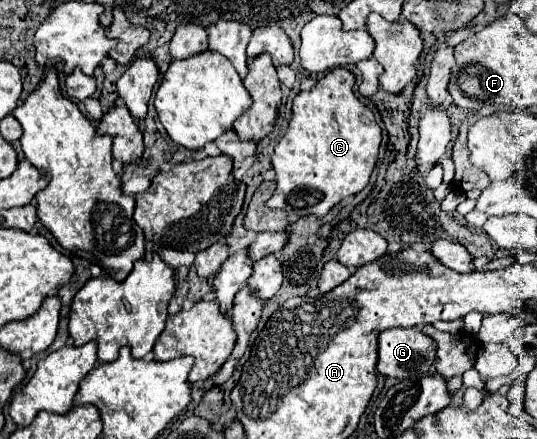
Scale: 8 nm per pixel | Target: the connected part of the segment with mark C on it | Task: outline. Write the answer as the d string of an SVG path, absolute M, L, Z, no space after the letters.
M334 68L310 92L300 92L292 104L292 120L288 132L276 144L272 154L272 168L276 170L276 190L268 200L270 208L280 208L296 216L326 216L328 210L342 202L346 196L360 192L376 166L378 148L382 142L382 130L372 114L372 110L360 102L354 94L356 76L346 68Z

